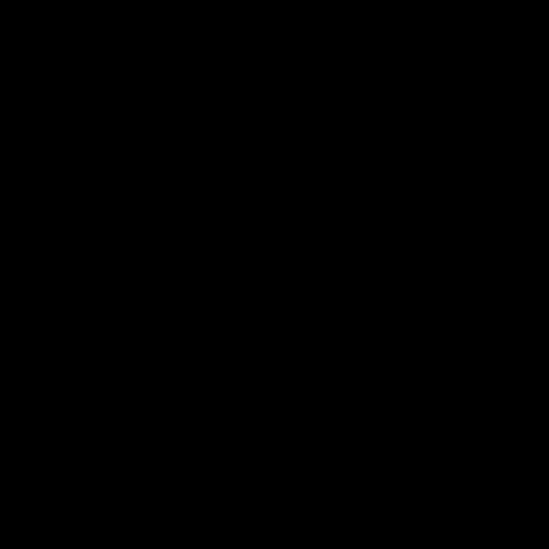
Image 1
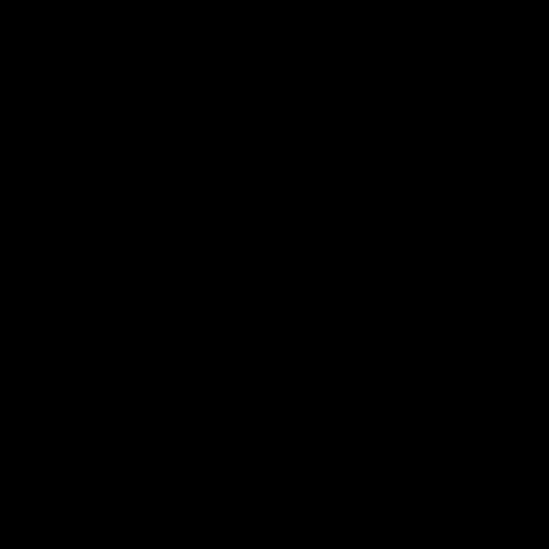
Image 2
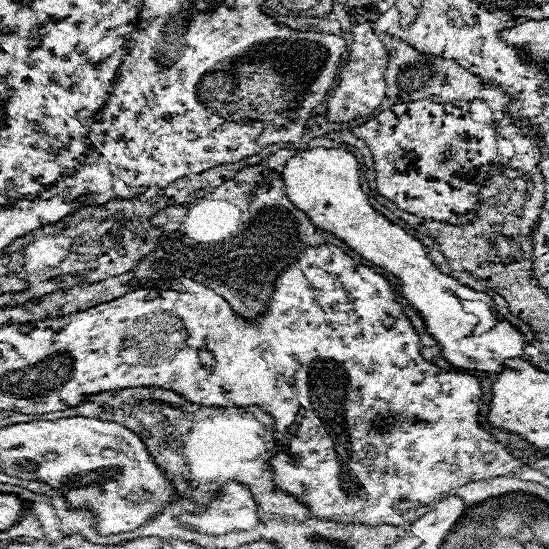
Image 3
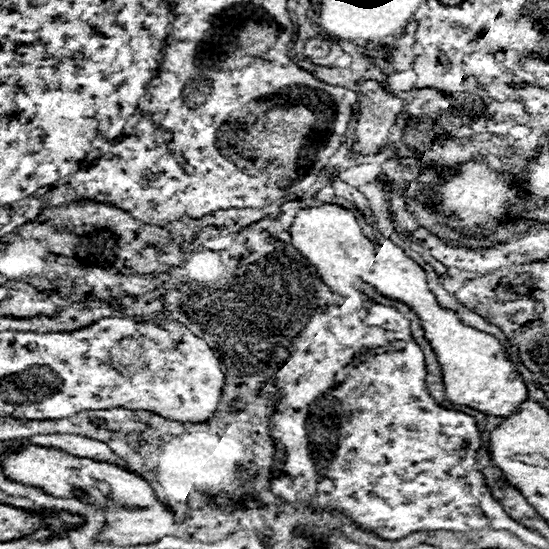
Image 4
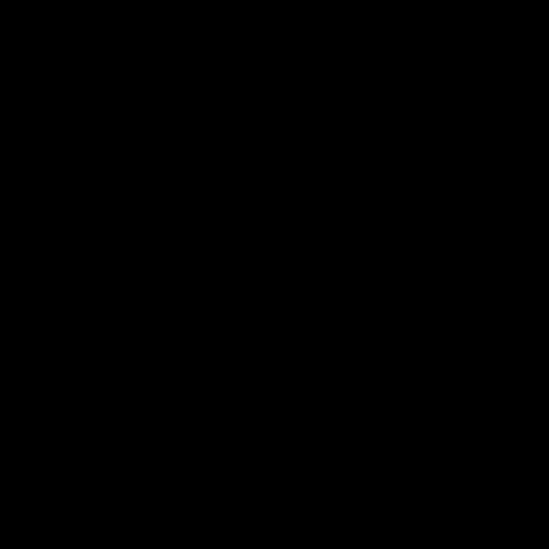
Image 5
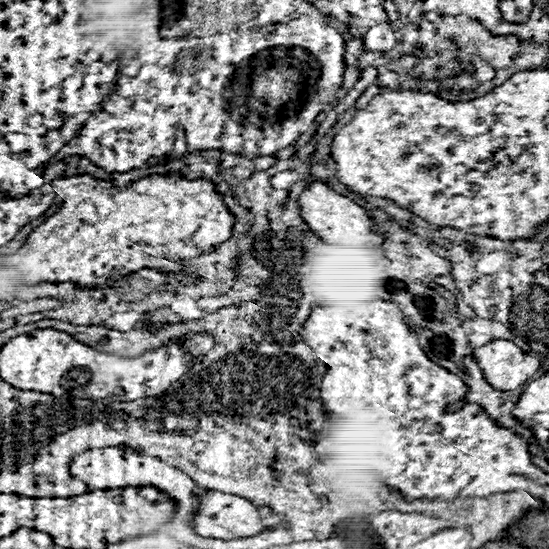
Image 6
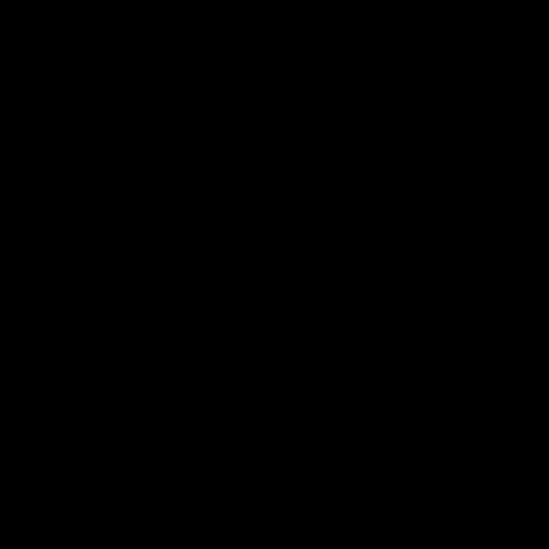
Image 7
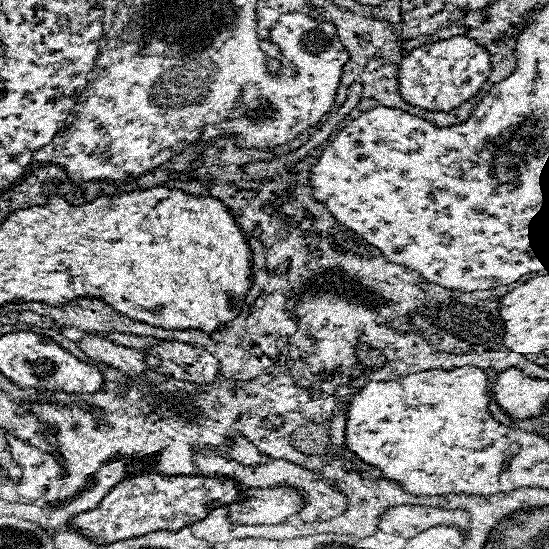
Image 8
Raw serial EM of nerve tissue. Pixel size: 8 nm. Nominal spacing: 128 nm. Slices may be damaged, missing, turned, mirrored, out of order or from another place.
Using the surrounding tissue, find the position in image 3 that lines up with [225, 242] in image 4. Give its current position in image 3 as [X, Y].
[221, 196]

